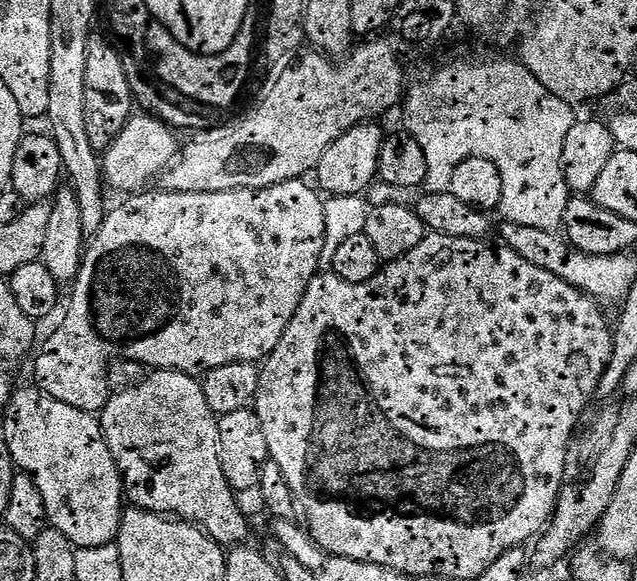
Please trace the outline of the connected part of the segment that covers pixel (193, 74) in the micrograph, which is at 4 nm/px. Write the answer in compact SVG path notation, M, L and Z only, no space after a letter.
M247 17L247 19L240 25L240 33L236 33L236 37L232 41L232 45L228 45L228 49L224 49L224 53L222 55L197 55L195 51L189 51L186 47L181 47L176 40L174 40L174 36L170 35L169 32L166 31L166 27L164 24L157 21L150 21L147 26L144 28L144 34L146 34L146 43L150 46L150 51L154 54L154 67L158 70L158 79L163 83L166 87L171 87L172 90L175 91L176 94L179 95L182 99L187 99L190 103L199 103L199 108L208 109L204 107L230 107L234 102L238 99L238 94L242 91L242 86L246 83L246 78L250 75L250 62L254 59L254 23L253 18Z

